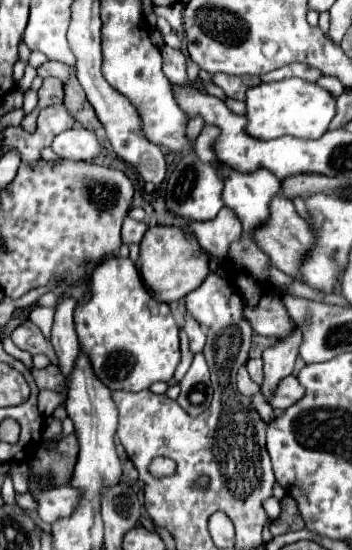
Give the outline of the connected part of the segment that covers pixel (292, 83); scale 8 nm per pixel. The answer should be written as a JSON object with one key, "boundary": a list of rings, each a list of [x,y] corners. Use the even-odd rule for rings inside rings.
{"boundary":[[[288,78],[280,82],[266,82],[246,92],[246,118],[248,134],[258,140],[272,140],[278,136],[320,138],[330,120],[336,116],[336,98],[320,88],[316,82],[302,78]]]}

